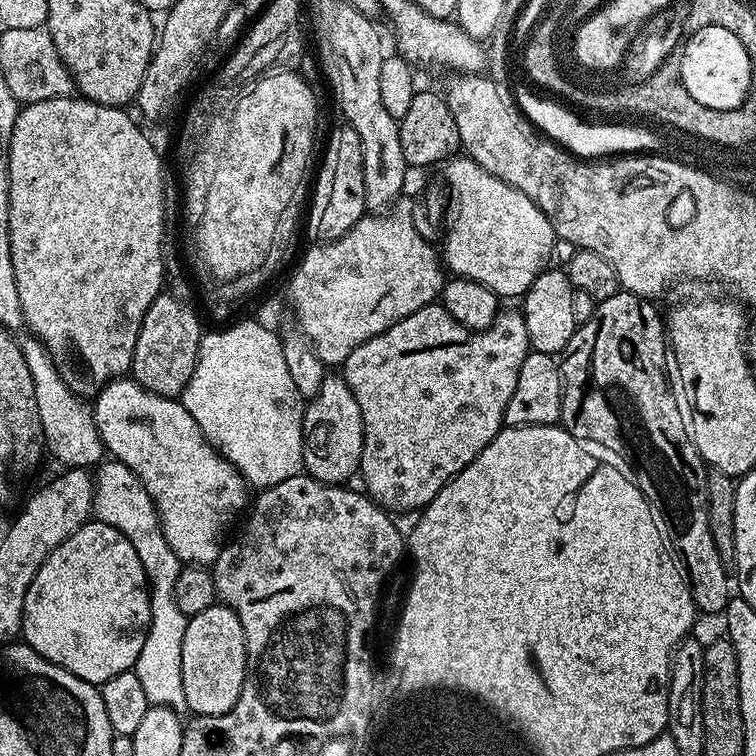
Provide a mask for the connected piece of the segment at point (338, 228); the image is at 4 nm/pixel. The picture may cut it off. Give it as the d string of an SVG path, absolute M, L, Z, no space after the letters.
M347 122L332 132L328 149L324 148L318 171L314 176L314 187L310 192L310 203L306 208L306 230L316 242L327 242L342 238L366 215L363 184L363 150L358 134Z

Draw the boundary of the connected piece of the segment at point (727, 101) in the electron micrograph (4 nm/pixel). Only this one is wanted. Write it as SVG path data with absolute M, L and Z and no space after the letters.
M701 24L683 41L682 51L678 57L682 82L691 88L693 96L716 108L732 107L739 103L748 83L748 63L750 54L742 42L730 30L718 24Z

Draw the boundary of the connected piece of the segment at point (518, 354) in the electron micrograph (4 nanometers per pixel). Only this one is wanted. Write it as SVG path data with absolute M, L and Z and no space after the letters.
M440 302L422 306L422 310L414 310L410 315L402 317L396 324L391 324L382 334L362 342L362 346L354 349L343 362L342 375L358 402L358 410L362 410L364 445L362 446L359 475L364 476L365 486L363 485L363 487L366 489L367 495L371 496L381 508L392 514L412 511L415 513L417 510L425 508L440 493L442 486L446 486L453 476L457 476L466 465L474 462L476 455L497 436L501 428L505 427L506 406L510 402L510 394L514 394L514 386L518 386L518 370L522 370L522 362L528 356L529 351L530 345L523 311L501 311L497 315L496 321L488 328L474 332L471 328L458 323Z

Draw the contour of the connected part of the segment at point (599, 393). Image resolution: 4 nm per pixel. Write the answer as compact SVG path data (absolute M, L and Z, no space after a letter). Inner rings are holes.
M621 290L599 301L590 320L577 327L559 361L560 374L564 377L562 427L575 440L587 446L594 458L613 464L622 470L622 474L626 474L626 478L635 482L638 490L642 490L658 530L670 541L671 551L678 557L688 577L697 609L701 613L723 613L730 599L730 576L724 573L727 572L726 566L718 558L718 550L710 534L709 469L692 441L690 405L684 396L680 368L676 363L670 363L666 324L656 313L656 306L651 300Z

